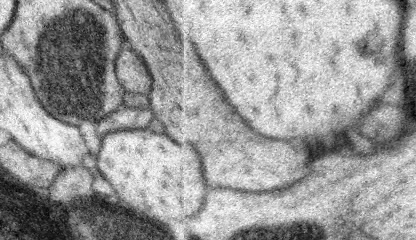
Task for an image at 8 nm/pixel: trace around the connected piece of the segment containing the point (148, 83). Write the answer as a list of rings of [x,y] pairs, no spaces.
[[[123,48],[116,60],[115,71],[118,82],[125,91],[145,94],[152,90],[152,77],[142,57],[130,48]]]

